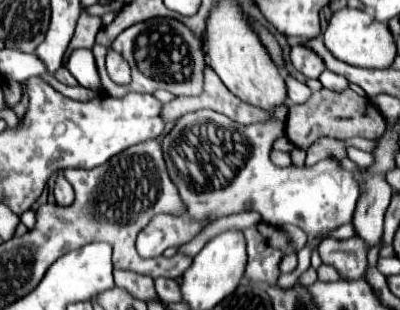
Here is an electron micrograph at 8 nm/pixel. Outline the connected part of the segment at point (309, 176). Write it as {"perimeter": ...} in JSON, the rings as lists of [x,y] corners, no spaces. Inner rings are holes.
{"perimeter":[[[198,110],[180,118],[172,132],[164,136],[162,150],[170,178],[178,186],[188,212],[184,216],[154,216],[138,234],[138,254],[144,258],[160,256],[170,246],[190,242],[204,228],[204,218],[216,220],[242,210],[256,210],[264,222],[274,226],[300,226],[308,236],[324,236],[348,224],[360,198],[360,184],[354,172],[344,170],[336,160],[320,160],[310,168],[274,166],[270,162],[270,148],[274,138],[282,134],[284,122],[280,120],[242,126],[212,110]],[[208,124],[210,132],[214,132],[214,140],[212,134],[208,134]],[[196,132],[206,132],[206,136],[198,136]]]}

